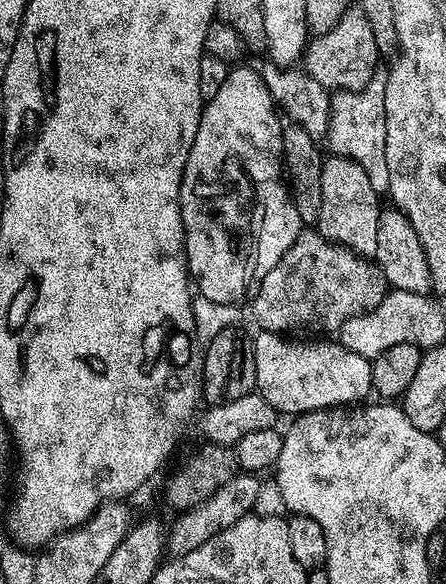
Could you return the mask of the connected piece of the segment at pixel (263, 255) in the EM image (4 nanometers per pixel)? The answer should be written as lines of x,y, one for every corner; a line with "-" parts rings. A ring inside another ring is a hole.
241,64
230,69
223,88
219,88
219,92
215,92
215,96
211,96
202,105
199,132
195,132
195,144
191,144
191,152
187,156
187,164
181,181
181,219
185,229
185,263
189,266
189,277
196,293
207,300
215,300
215,304
240,303
240,298
245,293
248,295
251,288
261,283
263,276
267,276
267,272
271,272
271,268
275,268
275,264
279,264
281,257
289,251
291,244
295,244
295,240
303,232
301,217
299,212
295,212
293,195
283,177
283,159
281,157
283,122
279,117
279,110
274,105
271,92
267,90
267,86
258,71
253,66
251,68
245,65

